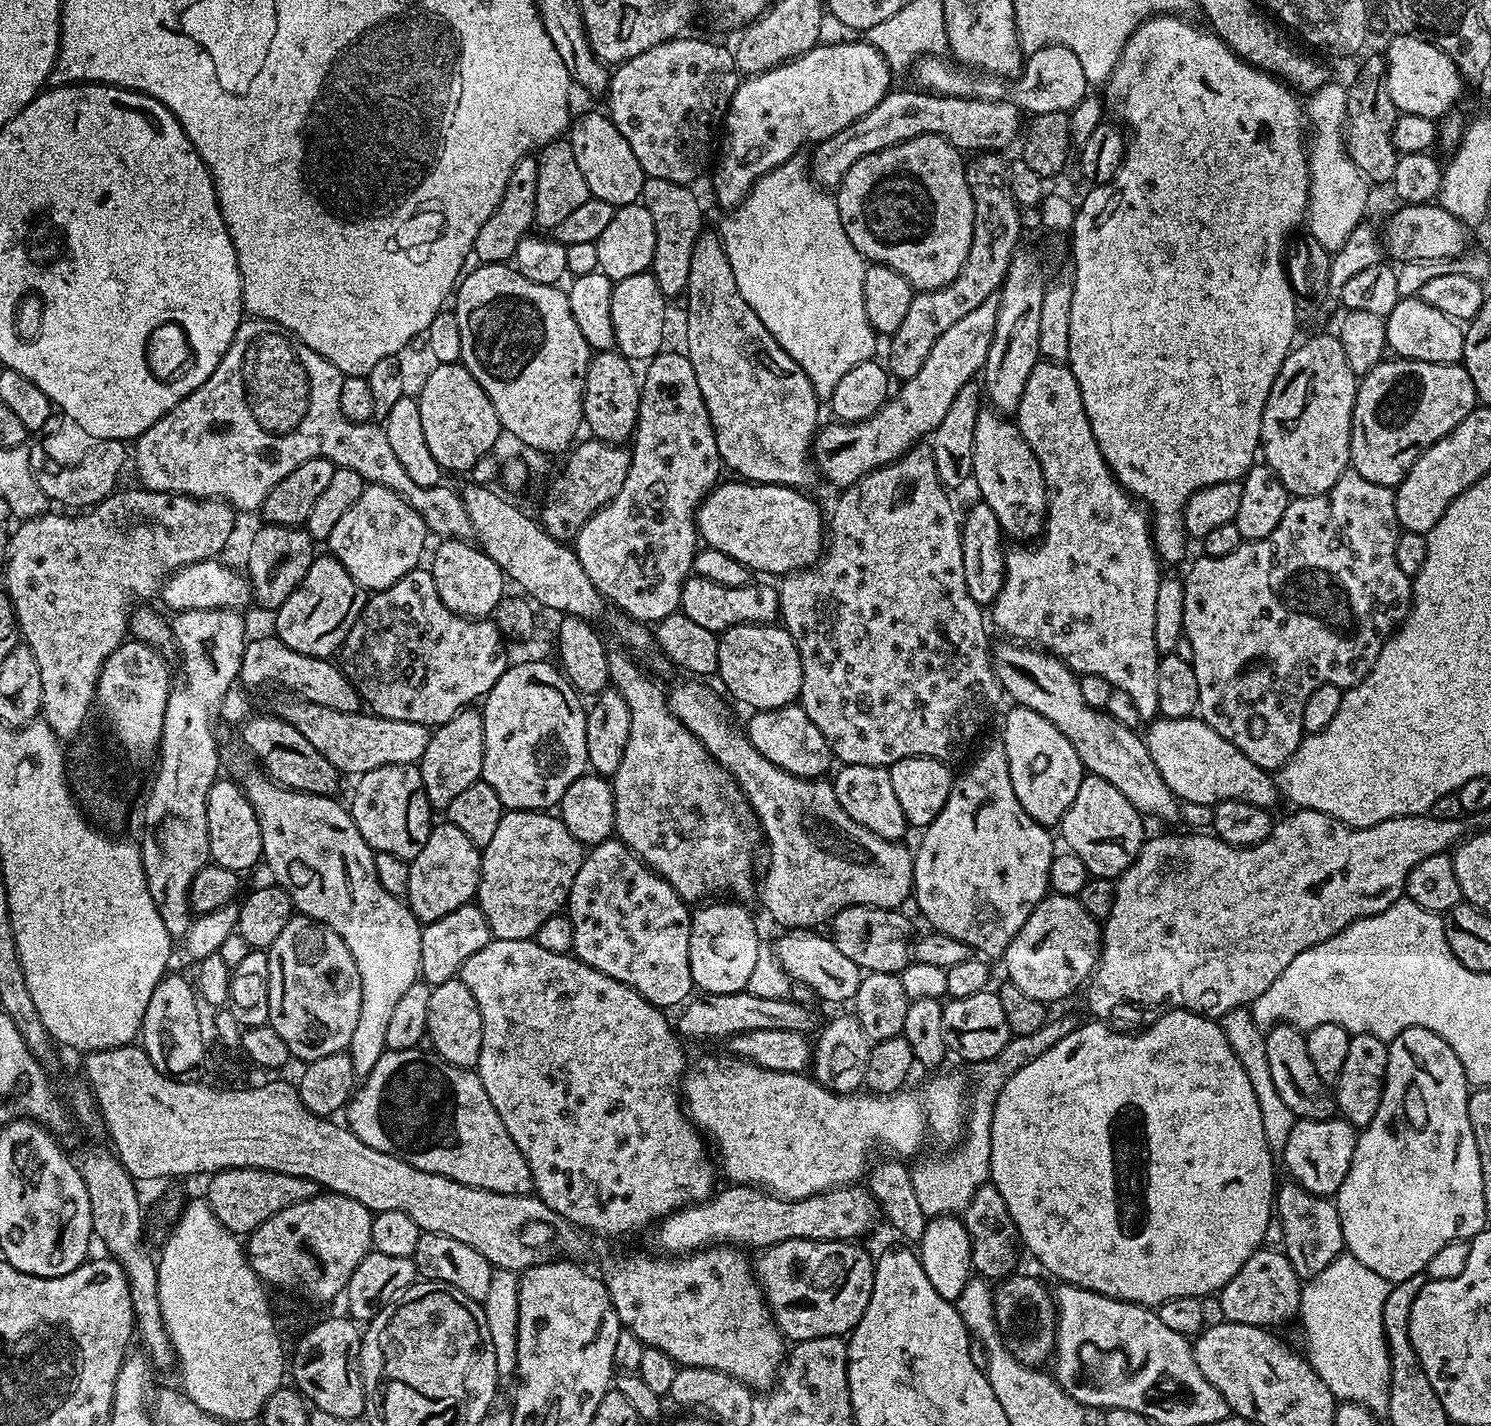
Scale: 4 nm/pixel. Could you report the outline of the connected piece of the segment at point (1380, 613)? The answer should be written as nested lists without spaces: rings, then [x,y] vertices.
[[[1354,470],[1341,474],[1338,482],[1326,490],[1326,494],[1317,496],[1297,496],[1289,499],[1286,514],[1282,514],[1282,522],[1270,538],[1261,540],[1246,540],[1241,542],[1234,554],[1226,554],[1222,558],[1201,555],[1192,565],[1189,563],[1188,576],[1183,577],[1184,597],[1182,598],[1182,614],[1184,615],[1184,639],[1190,642],[1192,651],[1192,669],[1201,686],[1212,684],[1212,712],[1203,713],[1202,719],[1226,742],[1238,746],[1250,762],[1254,762],[1265,770],[1278,770],[1298,750],[1300,741],[1306,733],[1302,726],[1302,706],[1306,706],[1306,698],[1318,686],[1333,684],[1342,690],[1352,688],[1374,666],[1378,654],[1388,637],[1404,623],[1408,616],[1408,609],[1412,607],[1412,580],[1402,574],[1398,566],[1398,558],[1394,556],[1395,547],[1401,534],[1398,514],[1396,513],[1396,493],[1392,488],[1370,482],[1362,478]]]

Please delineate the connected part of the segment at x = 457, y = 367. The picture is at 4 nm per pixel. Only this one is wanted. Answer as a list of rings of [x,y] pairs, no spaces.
[[[463,363],[438,364],[436,369],[426,378],[425,384],[418,397],[423,433],[426,436],[426,445],[440,464],[440,467],[452,472],[467,473],[475,463],[493,451],[496,439],[502,436],[500,419],[482,386],[470,374],[470,370]]]

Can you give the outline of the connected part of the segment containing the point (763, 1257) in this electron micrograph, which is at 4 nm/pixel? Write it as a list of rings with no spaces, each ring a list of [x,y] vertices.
[[[787,1240],[778,1242],[773,1248],[765,1248],[759,1253],[760,1261],[757,1259],[754,1264],[756,1279],[759,1280],[761,1288],[764,1290],[764,1299],[767,1300],[772,1315],[776,1318],[776,1324],[780,1331],[784,1333],[789,1341],[799,1342],[810,1338],[822,1338],[823,1336],[844,1336],[851,1333],[853,1326],[862,1318],[866,1306],[870,1302],[870,1294],[874,1290],[874,1274],[876,1265],[873,1253],[868,1253],[866,1249],[859,1248],[859,1243],[847,1240]]]

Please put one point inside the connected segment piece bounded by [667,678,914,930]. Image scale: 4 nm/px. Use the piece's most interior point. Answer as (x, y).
(820, 861)

